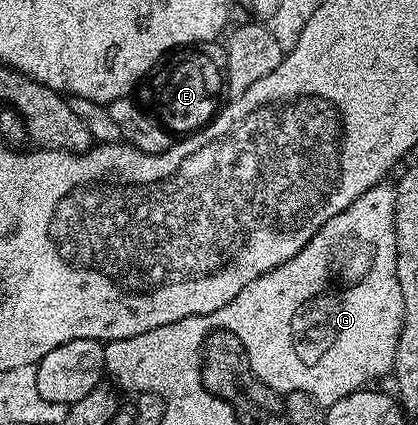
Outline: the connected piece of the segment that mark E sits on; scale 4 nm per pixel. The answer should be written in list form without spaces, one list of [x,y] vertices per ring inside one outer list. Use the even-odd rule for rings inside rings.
[[[211,41],[177,48],[154,68],[149,83],[158,122],[171,133],[193,133],[205,127],[218,114],[223,102],[222,91],[224,95],[227,86],[225,46]]]

